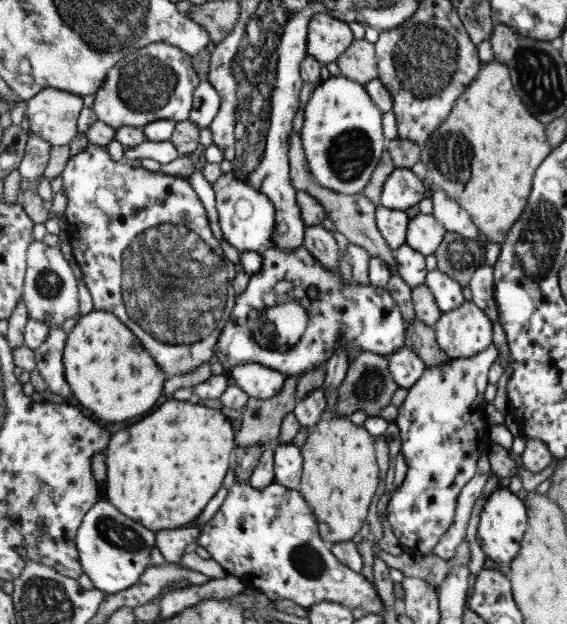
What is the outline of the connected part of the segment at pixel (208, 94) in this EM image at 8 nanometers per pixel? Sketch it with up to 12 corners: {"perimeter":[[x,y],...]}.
{"perimeter":[[206,78],[196,88],[189,120],[209,128],[220,94]]}

